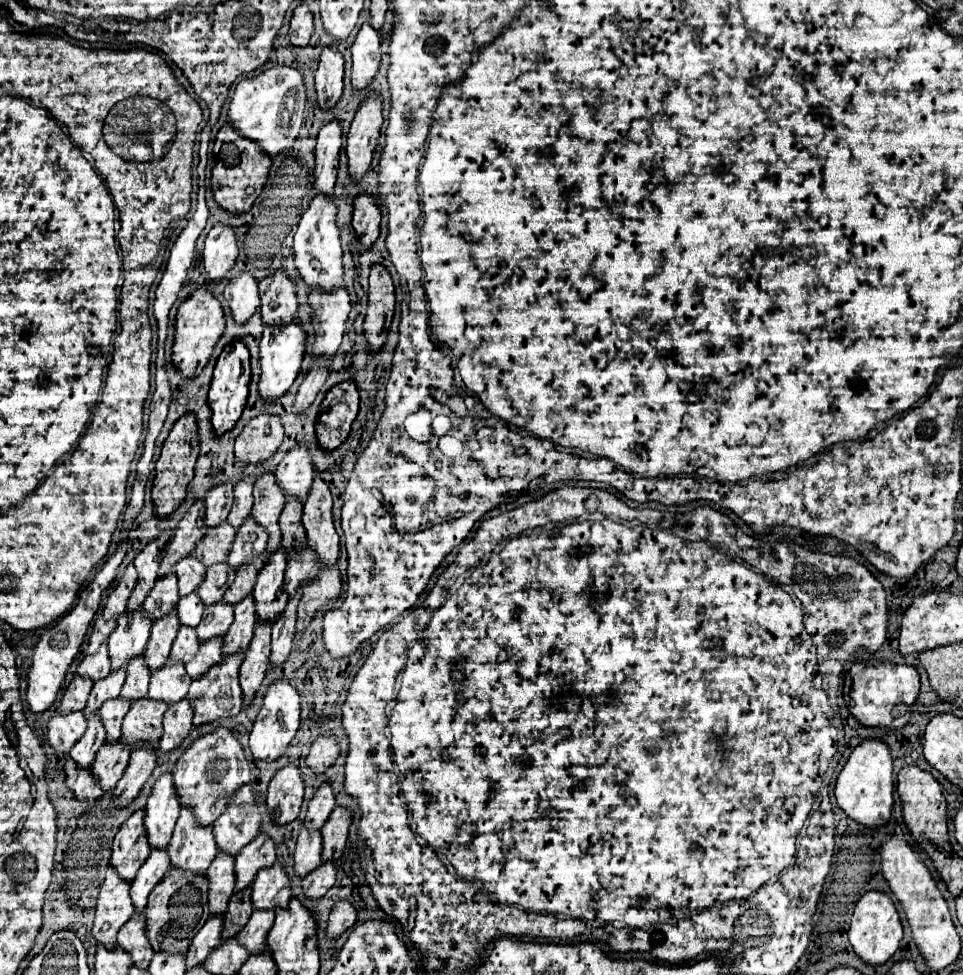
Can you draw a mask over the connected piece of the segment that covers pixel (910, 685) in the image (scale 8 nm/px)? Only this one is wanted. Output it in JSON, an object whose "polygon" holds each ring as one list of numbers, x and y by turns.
{"polygon":[[857,662,851,668,849,678,851,678,851,690,843,694,843,700,851,716,861,726,899,730,909,722,913,714,911,706,917,702,919,694,919,674,913,666,895,666,895,664,867,666,863,662]]}

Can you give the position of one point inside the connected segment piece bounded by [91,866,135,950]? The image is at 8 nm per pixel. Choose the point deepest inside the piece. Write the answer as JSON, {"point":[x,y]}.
{"point":[114,907]}

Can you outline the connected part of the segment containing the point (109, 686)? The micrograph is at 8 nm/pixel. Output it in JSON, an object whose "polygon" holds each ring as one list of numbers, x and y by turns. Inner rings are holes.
{"polygon":[[119,668,117,672,111,672,105,680,99,680,93,684,93,690,89,694,87,706,85,706,85,716,93,716,107,700,117,698,125,682,125,668]]}

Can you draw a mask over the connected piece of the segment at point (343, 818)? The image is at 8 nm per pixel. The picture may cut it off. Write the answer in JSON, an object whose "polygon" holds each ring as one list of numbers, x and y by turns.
{"polygon":[[337,806,333,814,329,816,327,824,321,828,323,836,323,862,337,862,343,854,345,842,347,842,347,832,351,826,351,812]]}

